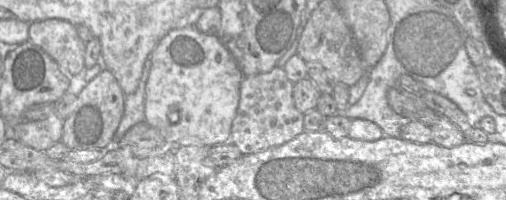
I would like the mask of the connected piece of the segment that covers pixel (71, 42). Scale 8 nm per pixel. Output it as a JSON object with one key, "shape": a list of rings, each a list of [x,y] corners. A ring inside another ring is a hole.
{"shape":[[[47,19],[29,24],[29,41],[45,51],[59,66],[61,72],[71,78],[85,68],[86,43],[79,37],[76,26],[63,19]]]}

